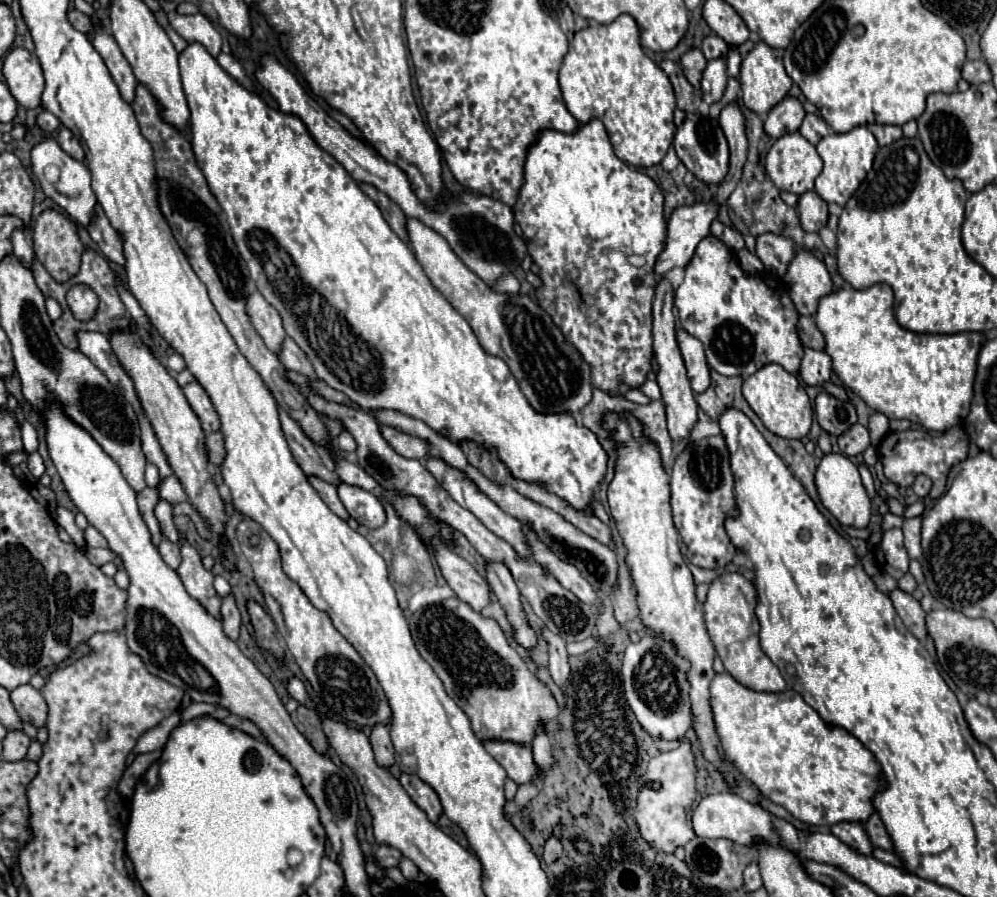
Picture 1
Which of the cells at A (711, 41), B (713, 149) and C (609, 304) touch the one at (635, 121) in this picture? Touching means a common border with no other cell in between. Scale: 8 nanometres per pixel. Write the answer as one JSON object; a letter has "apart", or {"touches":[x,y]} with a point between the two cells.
{"A":"apart","B":{"touches":[674,135]},"C":{"touches":[610,141]}}

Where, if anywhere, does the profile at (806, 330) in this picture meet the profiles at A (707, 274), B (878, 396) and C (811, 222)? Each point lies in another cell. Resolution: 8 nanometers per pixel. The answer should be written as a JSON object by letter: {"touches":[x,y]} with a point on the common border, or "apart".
{"A":{"touches":[797,331]},"B":{"touches":[820,331]},"C":"apart"}

